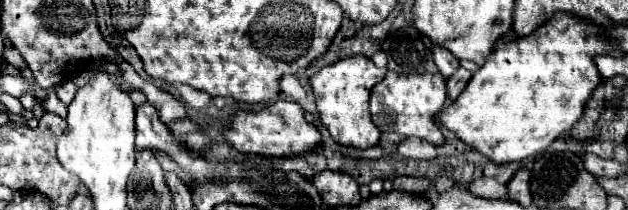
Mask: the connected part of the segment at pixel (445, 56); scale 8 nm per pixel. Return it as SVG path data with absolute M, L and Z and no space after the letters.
M434 47L432 53L434 53L434 61L436 61L438 71L440 71L446 79L452 77L454 71L460 67L460 61L458 61L450 51L446 51L446 49L442 49L442 47Z

